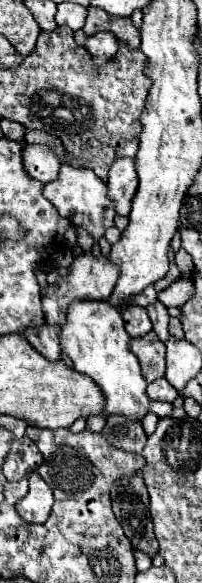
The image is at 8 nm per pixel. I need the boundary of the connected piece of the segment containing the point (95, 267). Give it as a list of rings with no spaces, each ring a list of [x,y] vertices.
[[[90,252],[76,256],[72,266],[70,266],[70,274],[64,276],[58,284],[50,284],[46,288],[46,296],[44,296],[44,302],[42,302],[44,312],[46,312],[46,324],[64,326],[68,306],[76,300],[108,300],[110,292],[116,286],[116,280],[118,280],[118,268],[114,268],[108,258],[94,256]]]

